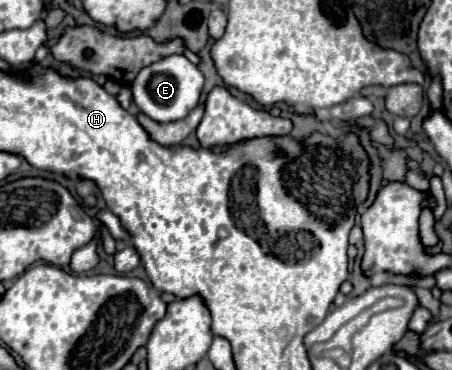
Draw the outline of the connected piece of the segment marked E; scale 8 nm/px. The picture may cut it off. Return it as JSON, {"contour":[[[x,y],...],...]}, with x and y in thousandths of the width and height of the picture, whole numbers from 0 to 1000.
{"contour":[[[374,149],[330,181],[316,181],[303,214],[290,224],[294,273],[338,327],[374,332],[418,311],[440,284],[449,241],[449,203],[436,176],[427,176],[409,149]]]}

